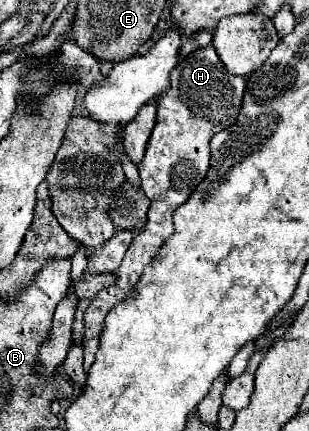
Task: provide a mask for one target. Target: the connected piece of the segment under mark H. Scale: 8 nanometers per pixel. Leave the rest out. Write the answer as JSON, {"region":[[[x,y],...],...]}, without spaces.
{"region":[[[203,47],[189,57],[183,57],[179,65],[171,71],[171,89],[165,91],[157,99],[157,123],[147,143],[145,157],[139,165],[141,189],[151,201],[147,211],[145,227],[135,235],[131,247],[127,249],[123,263],[117,271],[117,281],[111,287],[99,291],[99,295],[91,301],[91,307],[85,311],[85,333],[83,333],[83,349],[85,349],[85,371],[89,371],[95,361],[95,353],[99,347],[99,333],[103,329],[103,319],[109,309],[123,301],[127,293],[139,281],[145,265],[155,257],[163,241],[175,231],[173,229],[173,209],[185,203],[191,191],[203,181],[209,167],[209,139],[223,129],[227,123],[233,125],[245,91],[245,79],[231,75],[225,71],[215,47]]]}

